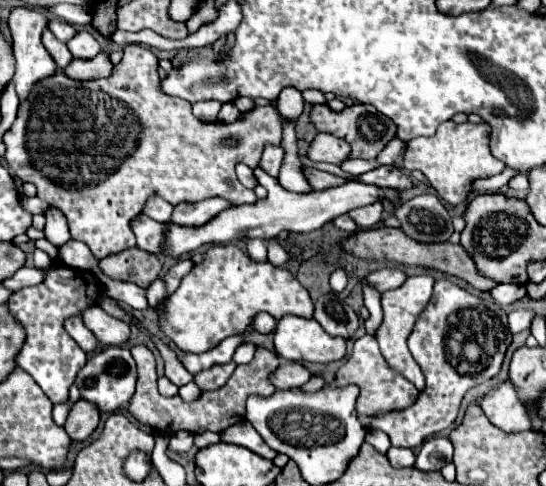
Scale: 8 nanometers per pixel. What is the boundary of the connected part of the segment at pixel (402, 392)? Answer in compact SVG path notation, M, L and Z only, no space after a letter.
M366 334L362 338L358 338L354 342L354 354L352 358L338 370L336 374L336 386L358 386L360 388L360 396L356 402L356 410L358 414L374 414L374 412L390 412L390 410L402 410L406 406L410 406L416 398L418 398L418 388L408 382L406 378L402 378L400 374L392 372L386 364L386 360L380 354L378 342L374 336Z

